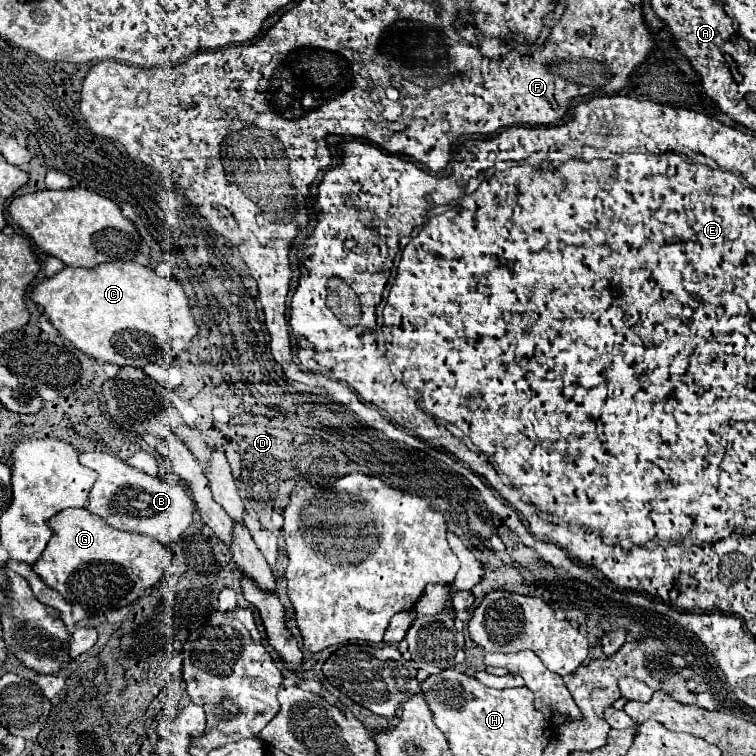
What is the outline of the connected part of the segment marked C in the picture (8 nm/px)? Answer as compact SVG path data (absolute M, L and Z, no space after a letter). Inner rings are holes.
M135 261L103 263L101 267L95 267L95 269L65 267L55 277L39 283L39 287L35 287L31 297L45 309L55 329L65 339L69 339L77 349L95 357L97 361L115 363L121 367L129 365L129 367L141 369L147 363L159 361L159 357L163 357L165 361L171 361L199 333L199 327L195 323L195 317L183 287L173 277L161 279L151 267L139 265Z

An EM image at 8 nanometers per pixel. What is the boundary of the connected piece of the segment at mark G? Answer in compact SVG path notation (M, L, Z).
M65 509L61 511L61 515L55 515L49 523L53 527L53 539L47 543L43 555L33 565L33 571L45 581L45 585L59 591L69 603L81 603L85 611L105 615L107 611L131 605L141 591L153 587L165 573L169 573L171 551L163 543L141 533L119 531L87 509Z

